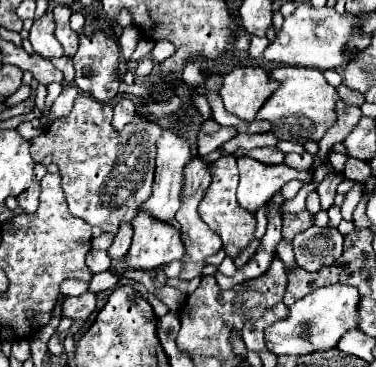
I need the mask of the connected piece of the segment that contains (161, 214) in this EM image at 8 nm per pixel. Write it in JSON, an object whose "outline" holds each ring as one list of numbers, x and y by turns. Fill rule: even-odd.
{"outline":[[164,130,158,138,156,178,152,196,142,204,140,212,150,212,156,220,170,224,180,208,182,168,190,160,190,144,174,130]]}

